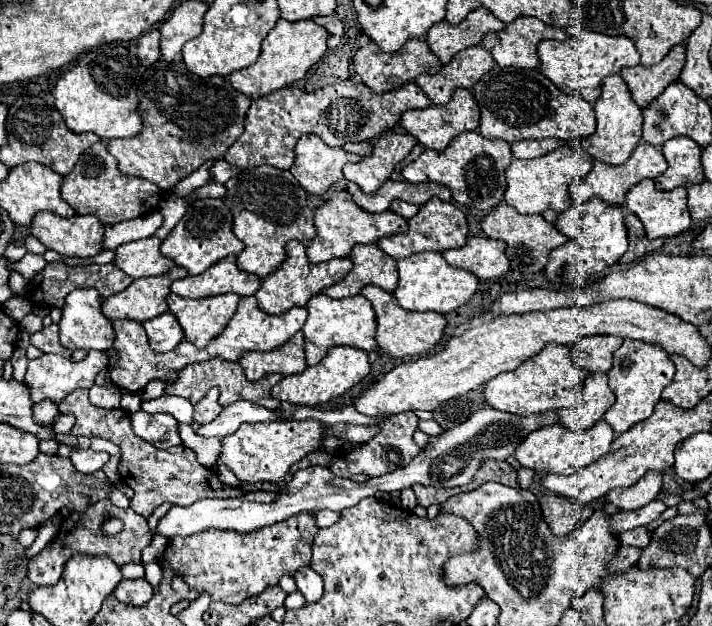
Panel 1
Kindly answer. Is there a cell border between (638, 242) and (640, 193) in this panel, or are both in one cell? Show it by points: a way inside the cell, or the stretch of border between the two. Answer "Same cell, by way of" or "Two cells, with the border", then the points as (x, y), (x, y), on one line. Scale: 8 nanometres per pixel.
Two cells, with the border (627, 212), (633, 213), (643, 223), (643, 226), (645, 227), (645, 234), (647, 234), (647, 236), (650, 239), (662, 238), (665, 240)

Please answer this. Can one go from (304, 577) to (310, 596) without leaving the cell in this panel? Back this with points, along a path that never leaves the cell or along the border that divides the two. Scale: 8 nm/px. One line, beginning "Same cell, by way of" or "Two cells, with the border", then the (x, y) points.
Same cell, by way of (303, 587)

